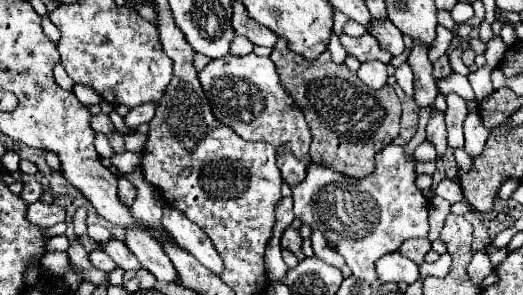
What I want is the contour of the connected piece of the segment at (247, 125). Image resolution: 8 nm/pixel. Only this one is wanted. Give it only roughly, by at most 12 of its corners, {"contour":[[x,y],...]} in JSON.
{"contour":[[225,55],[197,73],[217,121],[269,141],[287,185],[311,131],[269,57]]}

